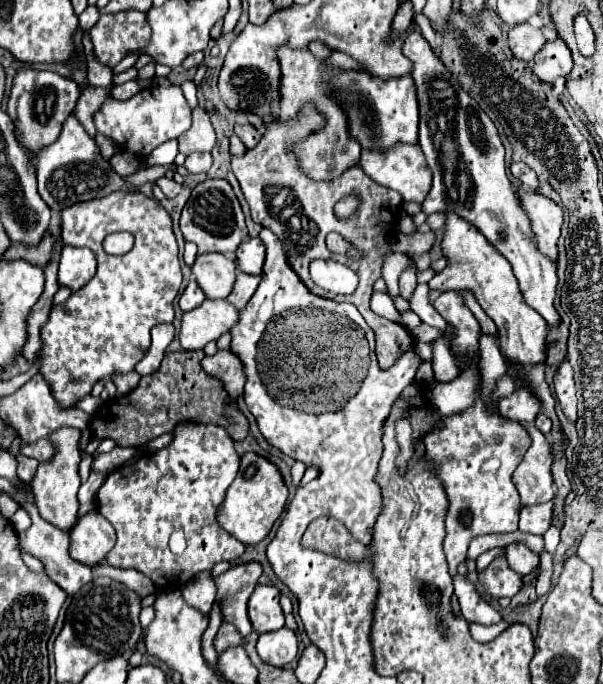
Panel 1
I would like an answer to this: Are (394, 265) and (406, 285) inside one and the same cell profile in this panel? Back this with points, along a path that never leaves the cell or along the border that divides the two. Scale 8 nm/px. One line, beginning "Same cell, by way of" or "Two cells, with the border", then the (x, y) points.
Two cells, with the border (400, 295), (400, 290), (398, 287), (399, 278), (401, 277), (401, 274), (409, 267), (411, 258)

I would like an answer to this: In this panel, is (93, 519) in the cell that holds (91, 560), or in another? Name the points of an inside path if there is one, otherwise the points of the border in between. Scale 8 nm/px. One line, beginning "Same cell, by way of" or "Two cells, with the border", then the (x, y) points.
Same cell, by way of (95, 540)

